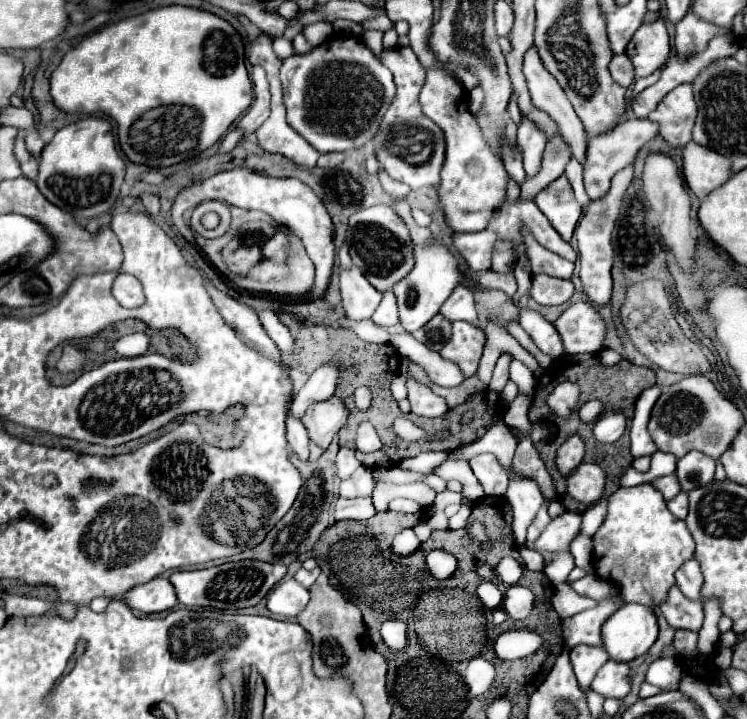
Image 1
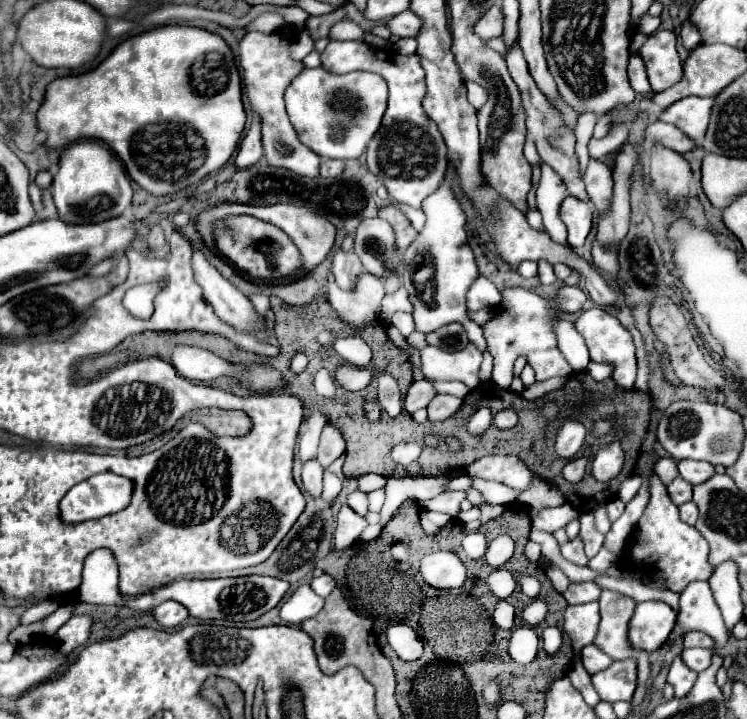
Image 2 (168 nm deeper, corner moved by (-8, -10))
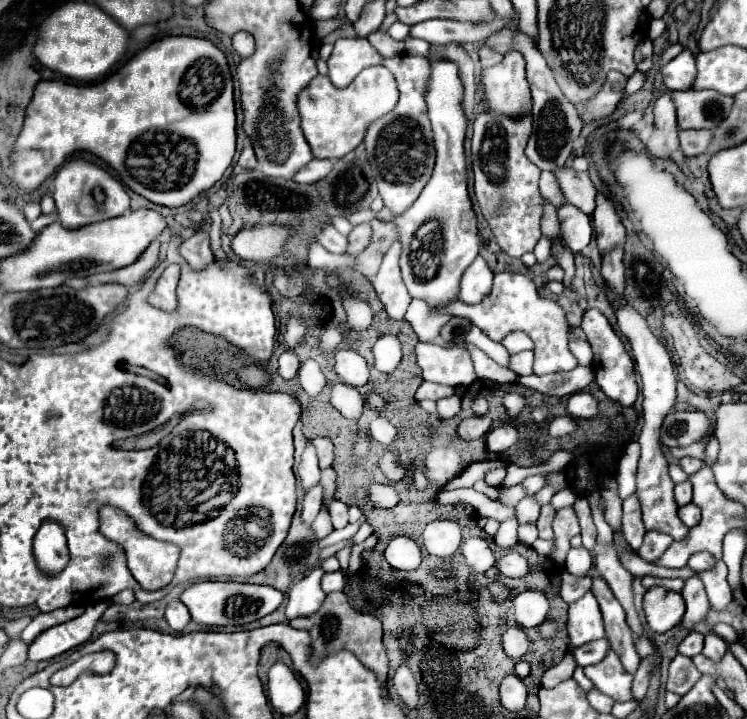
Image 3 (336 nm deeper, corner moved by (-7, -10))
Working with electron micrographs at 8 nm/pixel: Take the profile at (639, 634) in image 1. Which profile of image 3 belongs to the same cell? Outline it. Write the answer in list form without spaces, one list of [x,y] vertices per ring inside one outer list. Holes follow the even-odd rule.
[[[650,588],[644,596],[644,614],[650,632],[664,634],[672,630],[684,616],[684,600],[678,592]]]

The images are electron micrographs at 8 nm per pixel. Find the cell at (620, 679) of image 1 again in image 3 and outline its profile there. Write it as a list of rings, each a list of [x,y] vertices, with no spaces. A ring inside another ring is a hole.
[[[612,650],[600,664],[586,666],[584,672],[594,682],[594,686],[602,694],[610,696],[612,700],[616,700],[616,702],[632,700],[632,680],[634,680],[634,676],[624,670],[624,666],[620,664],[618,656]]]

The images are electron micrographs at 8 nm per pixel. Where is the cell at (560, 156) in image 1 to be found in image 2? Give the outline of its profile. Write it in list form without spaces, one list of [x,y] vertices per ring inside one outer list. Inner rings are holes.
[[[539,262],[539,278],[541,278],[541,284],[545,286],[551,286],[555,284],[555,274],[553,274],[553,266],[551,264],[545,264],[545,262]]]

